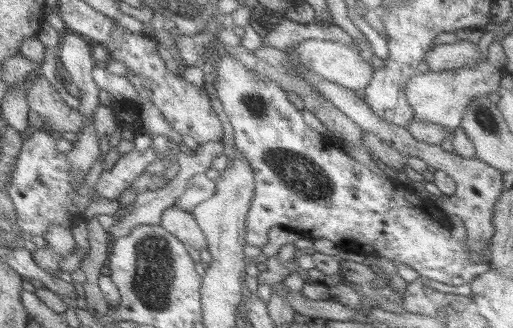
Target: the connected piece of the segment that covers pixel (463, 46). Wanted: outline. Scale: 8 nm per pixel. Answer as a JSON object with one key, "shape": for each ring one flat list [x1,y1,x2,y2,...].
{"shape":[[465,40,455,43,439,44,430,47,423,56,429,71,451,71,464,65,471,65,476,61,486,60,479,54,477,46]]}

